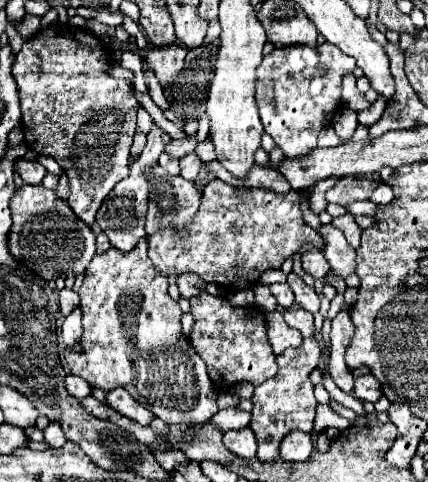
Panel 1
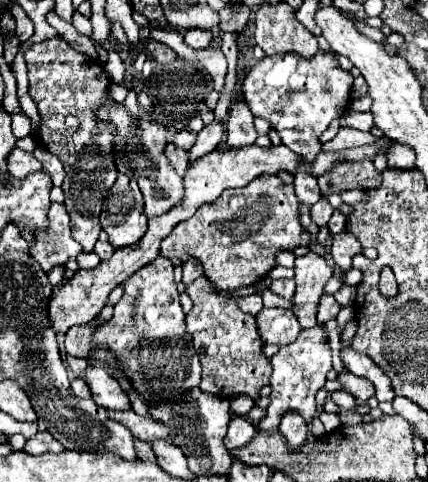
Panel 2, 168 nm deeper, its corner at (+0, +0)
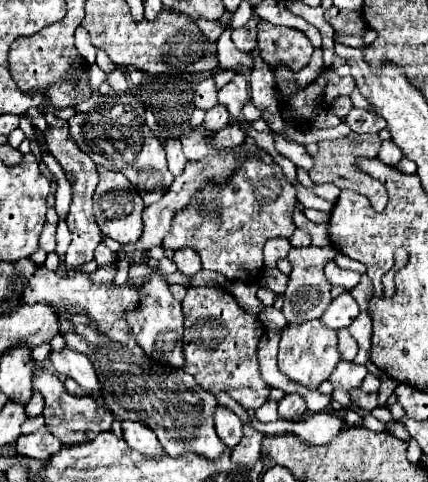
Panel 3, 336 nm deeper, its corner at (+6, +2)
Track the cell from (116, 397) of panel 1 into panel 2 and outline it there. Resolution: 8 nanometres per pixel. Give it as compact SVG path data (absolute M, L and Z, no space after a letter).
M88 365L86 371L80 375L80 379L84 379L92 391L92 399L112 411L126 411L128 407L128 399L124 389L120 387L120 383L102 367L92 367Z

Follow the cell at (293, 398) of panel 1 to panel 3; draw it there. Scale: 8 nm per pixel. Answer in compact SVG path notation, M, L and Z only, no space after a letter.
M320 319L284 327L282 341L280 341L280 353L278 353L278 369L288 379L314 391L314 389L318 389L318 385L322 381L326 381L330 377L330 373L338 361L340 361L340 355L336 349L336 331L330 327L324 327Z

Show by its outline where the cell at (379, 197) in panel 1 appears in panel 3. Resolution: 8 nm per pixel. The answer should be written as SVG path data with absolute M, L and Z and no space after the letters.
M320 185L320 187L314 187L314 193L322 199L328 199L328 201L336 201L338 195L340 195L340 189L336 185Z

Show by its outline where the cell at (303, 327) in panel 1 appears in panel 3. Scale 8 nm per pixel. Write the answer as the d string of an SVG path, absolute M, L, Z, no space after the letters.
M294 247L288 253L288 261L292 263L292 273L290 273L290 283L288 283L286 293L284 293L284 315L288 323L306 323L312 319L318 319L322 315L322 309L326 309L326 305L330 305L332 297L330 297L330 283L324 277L324 263L328 259L336 257L336 249L334 247Z

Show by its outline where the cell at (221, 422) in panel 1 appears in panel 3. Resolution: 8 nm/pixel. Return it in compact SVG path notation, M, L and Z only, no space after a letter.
M266 401L258 411L256 411L256 419L262 423L268 421L276 421L278 419L278 411L276 411L276 401Z

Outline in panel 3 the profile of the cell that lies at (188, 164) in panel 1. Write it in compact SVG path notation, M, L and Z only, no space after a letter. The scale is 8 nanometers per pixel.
M216 105L216 107L212 107L210 111L206 111L206 119L204 119L202 127L204 127L204 131L214 133L214 131L224 129L224 127L228 125L228 119L230 119L228 111L226 111L222 105Z

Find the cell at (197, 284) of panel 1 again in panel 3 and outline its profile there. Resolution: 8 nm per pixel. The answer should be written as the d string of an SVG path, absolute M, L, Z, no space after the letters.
M178 249L176 253L174 253L174 259L172 259L176 265L178 265L178 271L182 271L184 275L194 275L196 271L200 271L202 269L202 265L200 265L200 261L198 261L198 253L194 253L192 249Z

